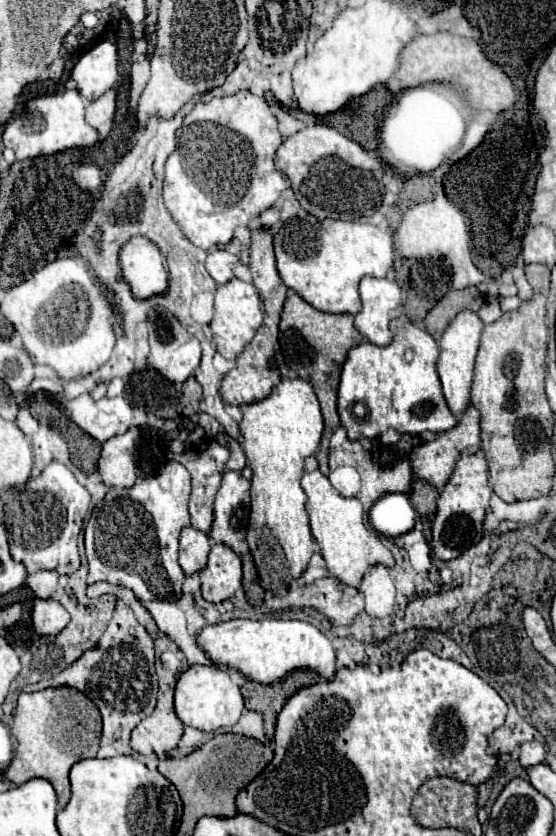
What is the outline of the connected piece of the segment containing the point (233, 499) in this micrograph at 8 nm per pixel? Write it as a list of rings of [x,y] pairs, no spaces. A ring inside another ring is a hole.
[[[226,471],[216,495],[214,525],[210,537],[232,547],[238,555],[248,553],[246,527],[250,513],[250,481],[238,471]]]

